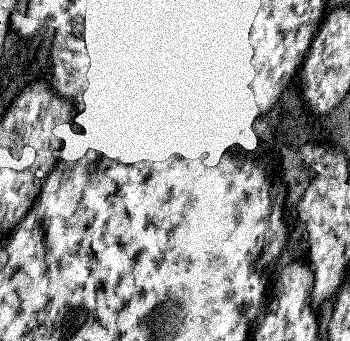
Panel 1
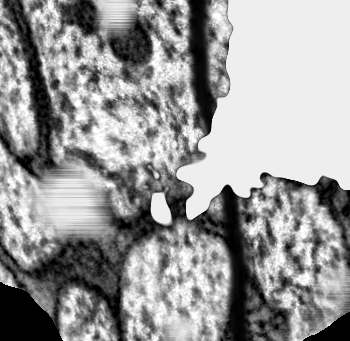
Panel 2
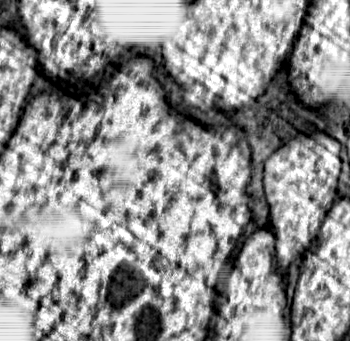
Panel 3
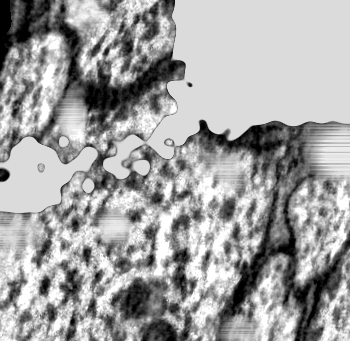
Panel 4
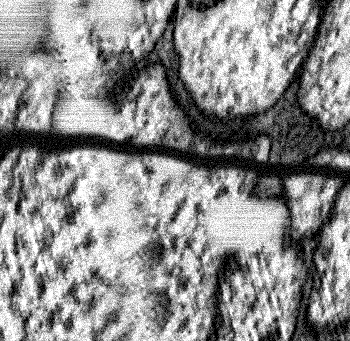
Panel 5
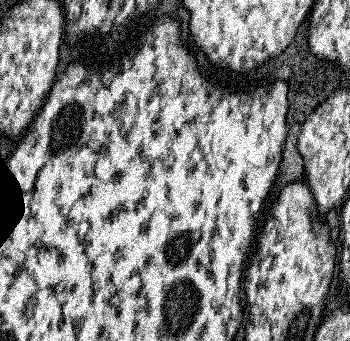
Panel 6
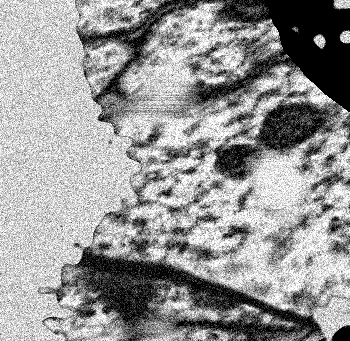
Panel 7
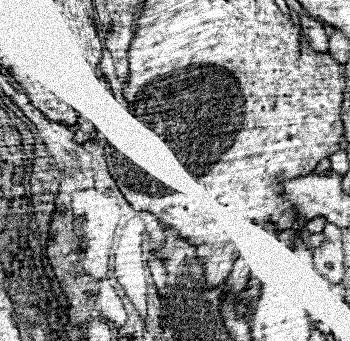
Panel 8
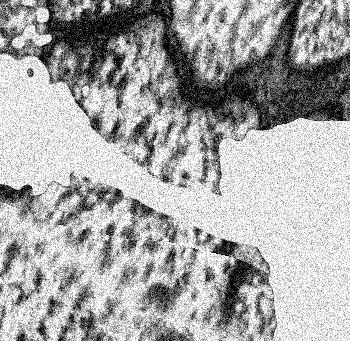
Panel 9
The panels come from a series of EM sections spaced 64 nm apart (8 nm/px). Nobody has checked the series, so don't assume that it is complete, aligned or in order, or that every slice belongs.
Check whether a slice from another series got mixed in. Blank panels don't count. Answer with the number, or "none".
8

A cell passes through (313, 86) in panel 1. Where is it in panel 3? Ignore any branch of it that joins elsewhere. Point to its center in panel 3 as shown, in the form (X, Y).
(324, 54)

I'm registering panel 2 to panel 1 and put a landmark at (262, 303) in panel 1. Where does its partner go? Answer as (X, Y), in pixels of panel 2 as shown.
(35, 90)

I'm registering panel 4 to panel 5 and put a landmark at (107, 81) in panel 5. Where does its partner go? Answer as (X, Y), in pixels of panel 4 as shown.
(129, 70)

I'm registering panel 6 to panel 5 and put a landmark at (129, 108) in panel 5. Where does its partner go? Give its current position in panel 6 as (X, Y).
(145, 69)

